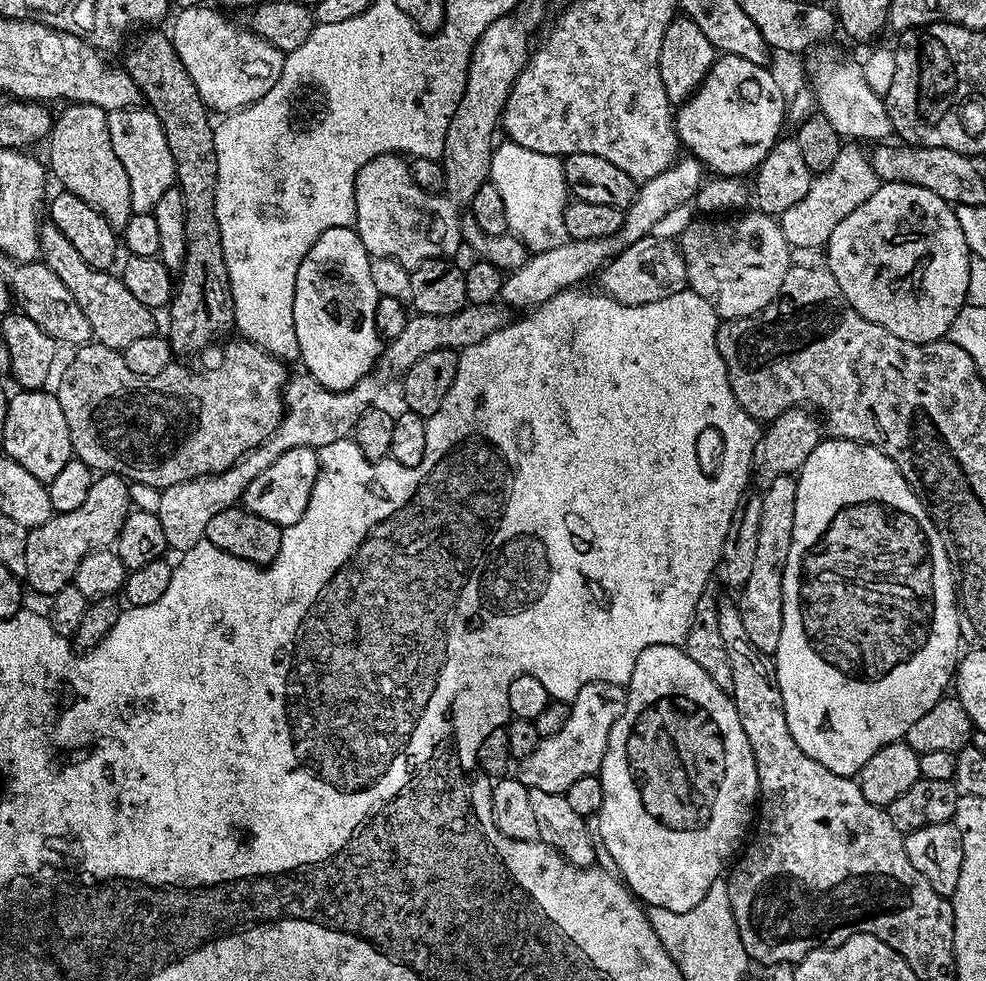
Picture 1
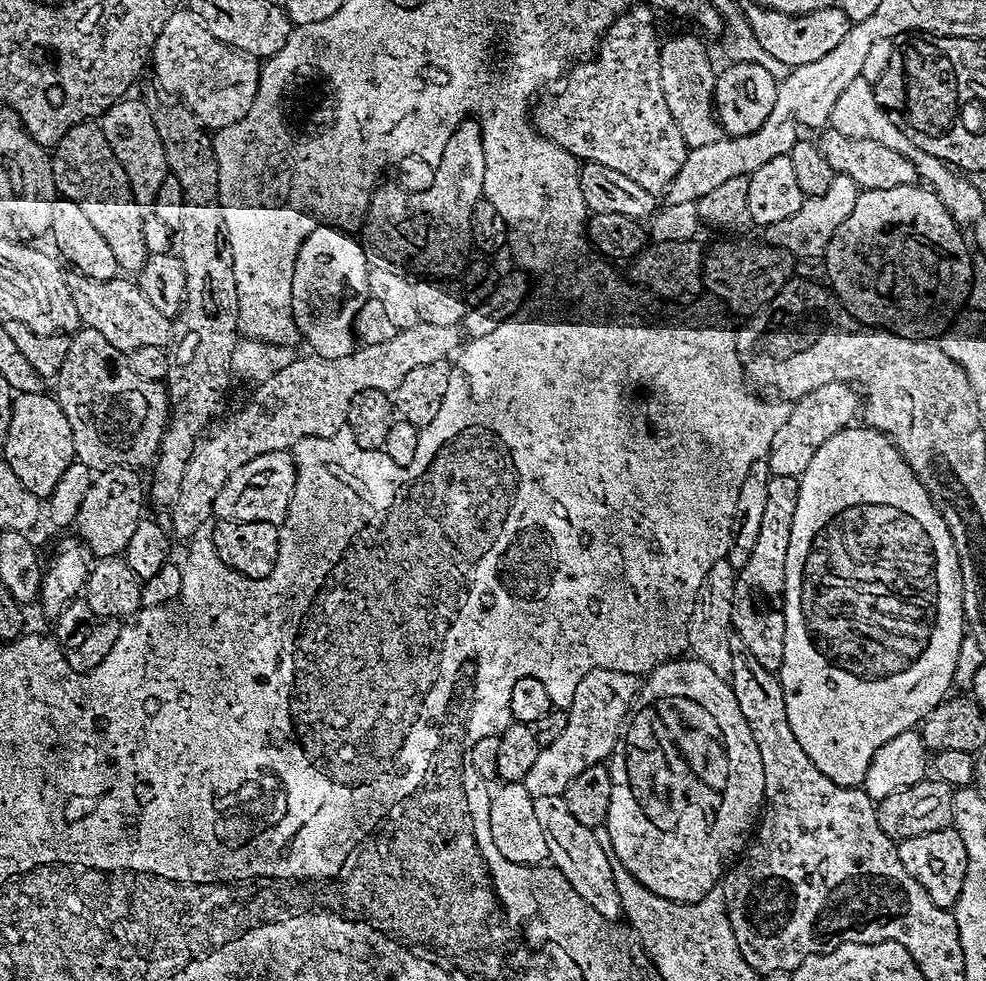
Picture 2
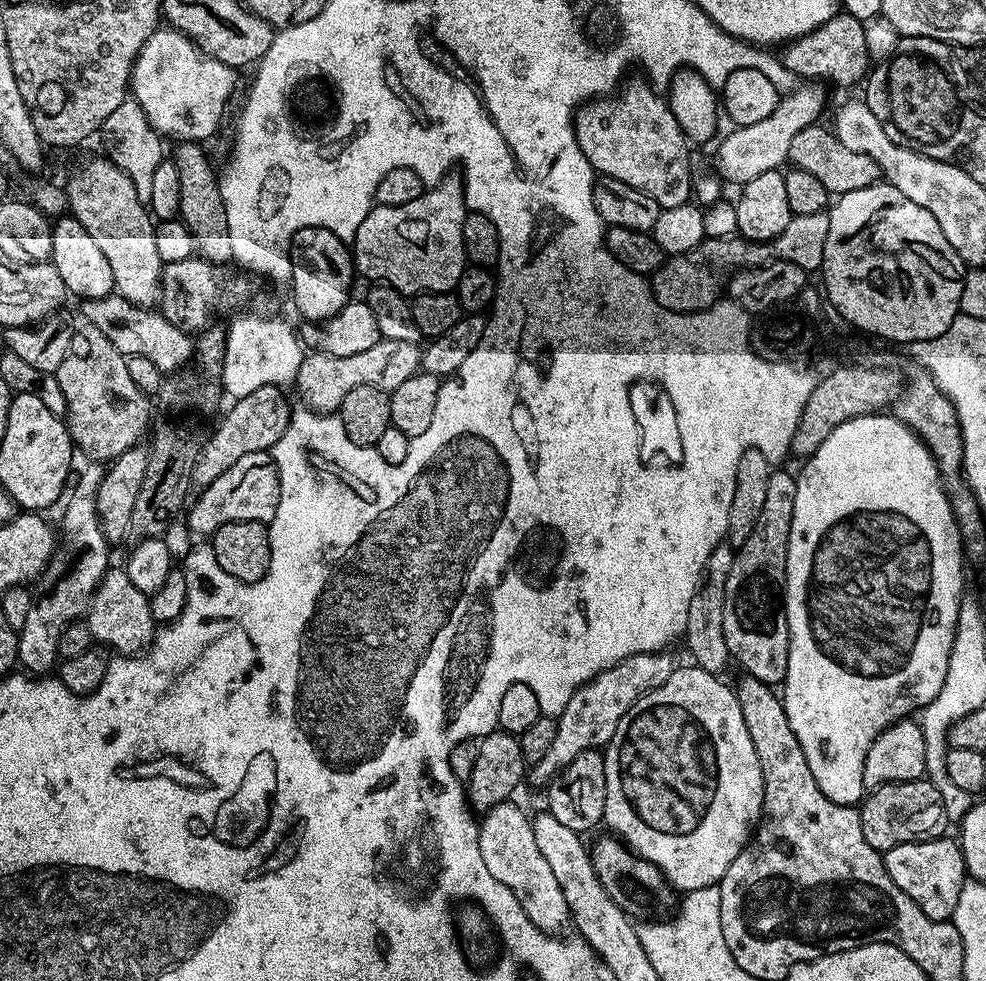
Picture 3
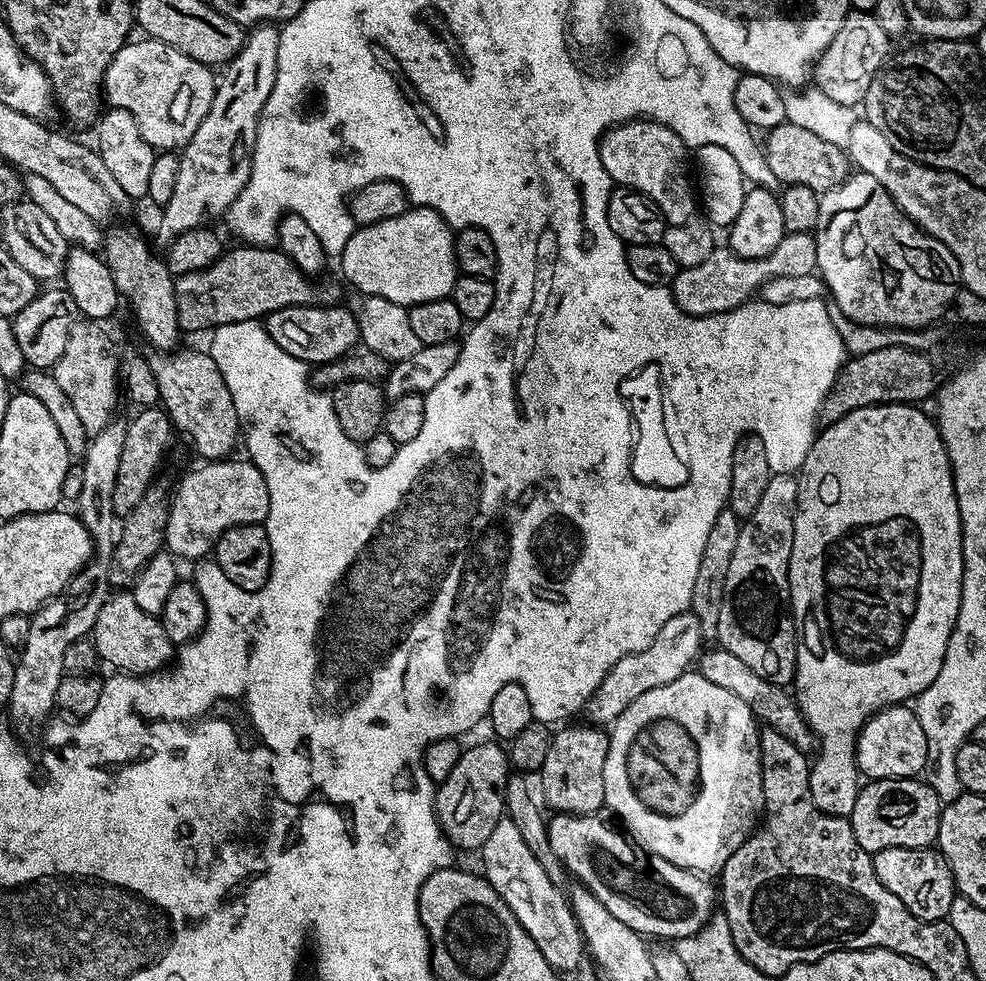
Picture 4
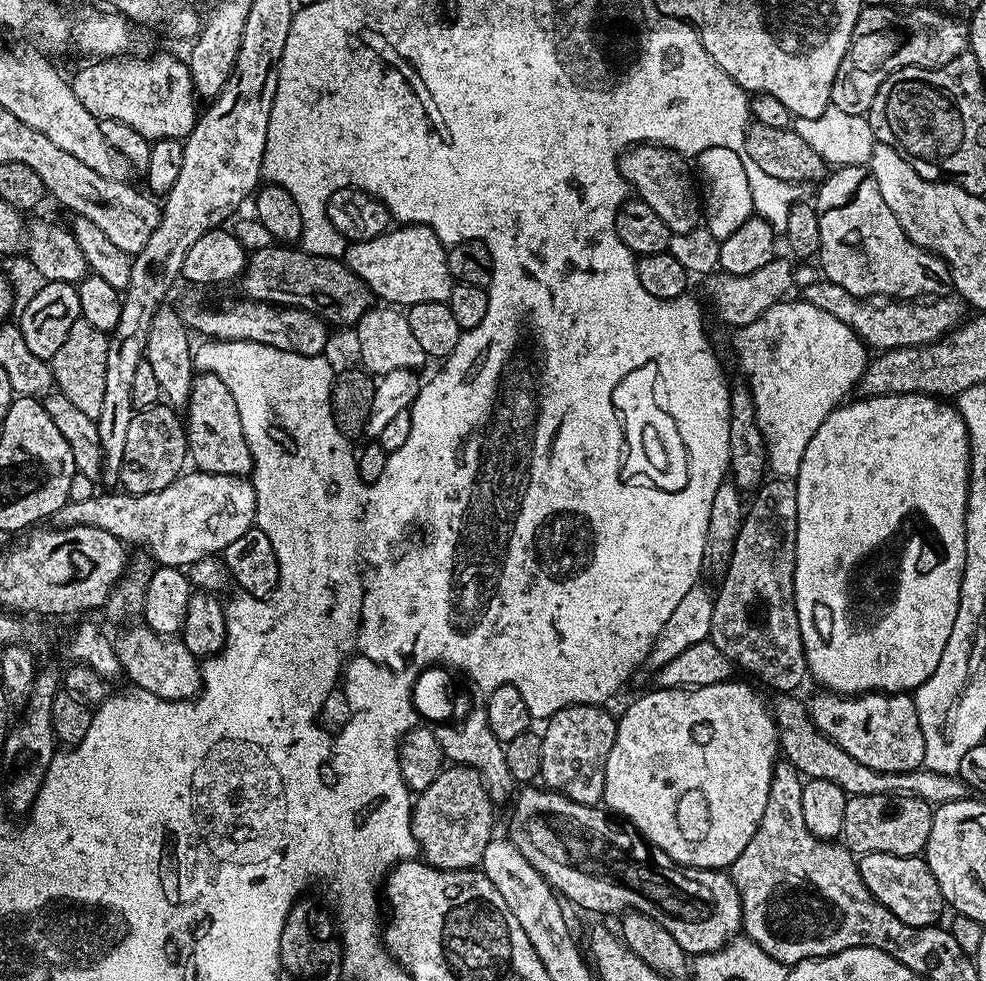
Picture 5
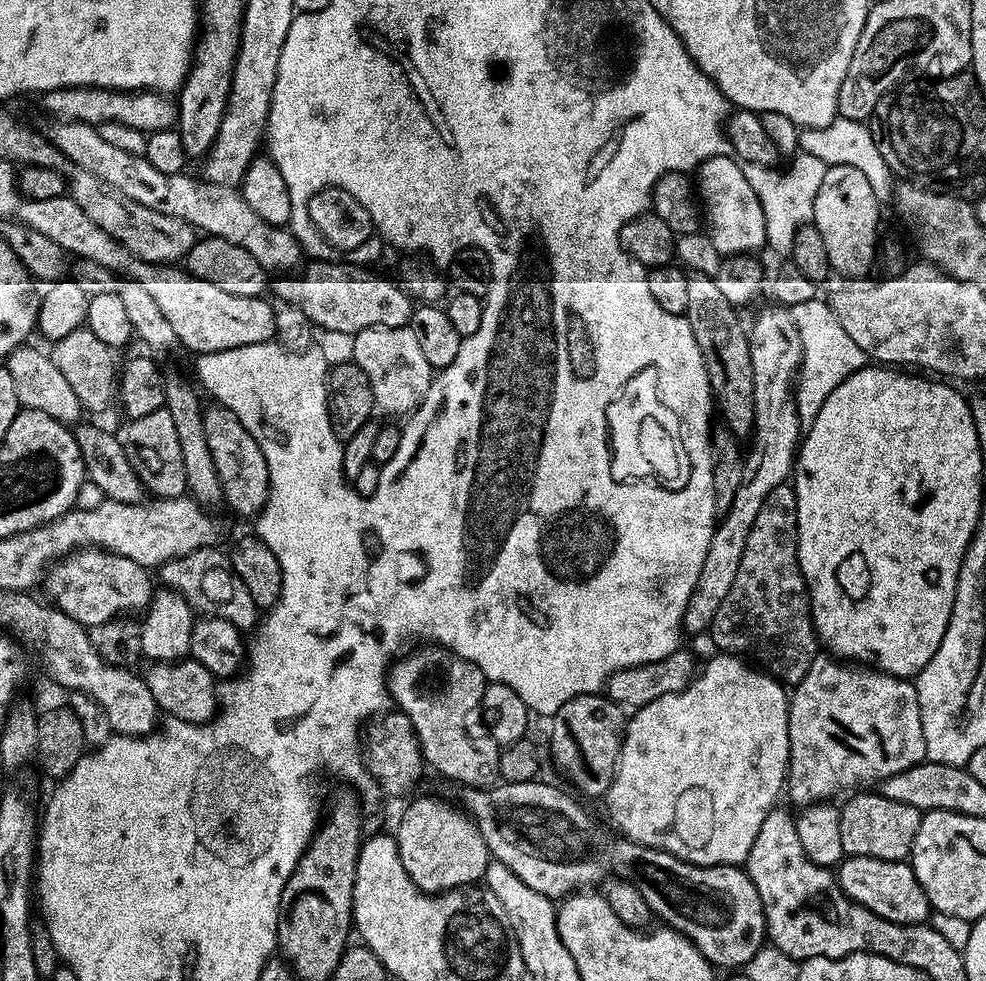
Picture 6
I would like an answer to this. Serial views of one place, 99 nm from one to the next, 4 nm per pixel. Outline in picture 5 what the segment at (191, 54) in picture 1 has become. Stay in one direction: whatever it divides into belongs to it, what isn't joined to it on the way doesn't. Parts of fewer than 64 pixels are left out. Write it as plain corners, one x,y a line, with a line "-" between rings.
148,56
145,60
128,60
129,58
100,58
95,62
88,62
85,68
76,72
76,77
71,77
70,83
74,90
74,98
90,110
96,119
117,120
126,122
133,130
138,130
142,138
150,142
162,138
184,140
192,132
198,119
198,97
192,89
192,79
187,63
176,56

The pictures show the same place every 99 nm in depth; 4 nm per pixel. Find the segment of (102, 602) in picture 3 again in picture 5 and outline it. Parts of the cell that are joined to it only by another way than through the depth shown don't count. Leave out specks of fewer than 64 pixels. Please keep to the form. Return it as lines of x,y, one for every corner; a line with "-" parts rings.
143,622
133,623
121,632
124,633
120,637
117,635
114,640
120,671
125,677
128,675
132,679
131,683
135,687
150,694
158,694
158,698
167,700
190,700
199,697
201,661
194,654
190,654
190,650
186,650
179,638
159,636

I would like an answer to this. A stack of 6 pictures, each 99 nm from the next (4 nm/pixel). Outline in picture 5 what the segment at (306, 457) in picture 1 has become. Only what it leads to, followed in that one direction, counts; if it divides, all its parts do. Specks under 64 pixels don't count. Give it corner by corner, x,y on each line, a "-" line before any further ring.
199,470
185,471
166,490
154,494
132,496
123,490
108,490
105,496
76,499
69,499
52,515
51,527
98,526
98,530
114,534
126,546
147,550
157,565
165,568
184,568
207,556
223,553
230,542
246,534
258,520
256,491
251,479

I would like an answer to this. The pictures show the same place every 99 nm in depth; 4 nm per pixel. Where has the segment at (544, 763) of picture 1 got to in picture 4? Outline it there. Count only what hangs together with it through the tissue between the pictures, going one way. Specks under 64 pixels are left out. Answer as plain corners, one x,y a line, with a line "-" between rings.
691,610
674,614
674,618
670,618
670,622
662,626
662,630
658,630
654,642
650,642
646,650
626,654
621,660
614,662
606,678
602,678
598,690
594,690
592,697
584,704
583,711
588,712
589,716
587,719
596,726
611,725
612,721
620,717
622,710
626,710
626,706
634,702
634,698
646,694
646,690
651,688
666,686
666,682
674,682
674,678
689,671
697,663
705,640
698,618

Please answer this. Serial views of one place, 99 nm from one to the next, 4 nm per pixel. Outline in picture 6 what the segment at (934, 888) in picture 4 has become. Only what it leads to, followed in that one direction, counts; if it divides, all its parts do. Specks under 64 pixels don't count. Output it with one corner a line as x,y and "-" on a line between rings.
849,856
838,865
840,889
866,910
895,924
922,924
929,918
930,905
911,863
879,860
869,856

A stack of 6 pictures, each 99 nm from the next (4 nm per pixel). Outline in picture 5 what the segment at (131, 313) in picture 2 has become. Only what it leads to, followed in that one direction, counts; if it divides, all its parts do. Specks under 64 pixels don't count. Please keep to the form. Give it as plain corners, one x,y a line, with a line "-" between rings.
201,372
195,377
186,409
186,431
188,454
199,471
243,477
251,473
252,455
242,434
242,414
238,414
234,394
230,394
230,386
226,386
222,378
209,372

